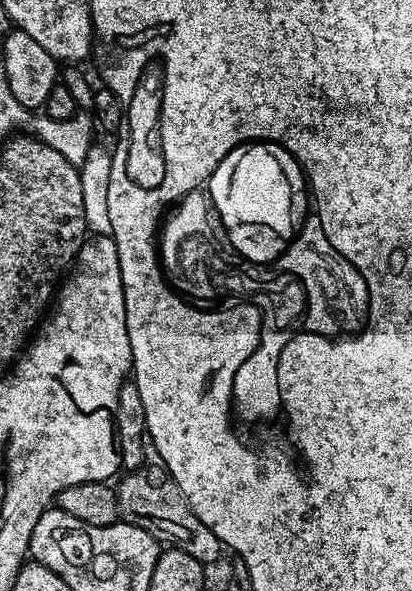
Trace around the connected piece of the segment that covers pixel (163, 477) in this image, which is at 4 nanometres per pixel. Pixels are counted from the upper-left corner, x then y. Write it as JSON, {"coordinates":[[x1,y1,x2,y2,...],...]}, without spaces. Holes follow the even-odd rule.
{"coordinates":[[150,446,145,449,145,462,136,469,127,471,117,481,118,515,127,524,134,524,140,530,148,530,163,545,173,546,192,554,204,566,211,566,218,560,218,555,224,552,224,545,216,538,200,518,191,510,186,496,176,486,170,477,170,472,158,460,158,452],[153,462,154,464,151,464],[123,479,123,480,122,480],[122,480,122,481,121,481]]}

